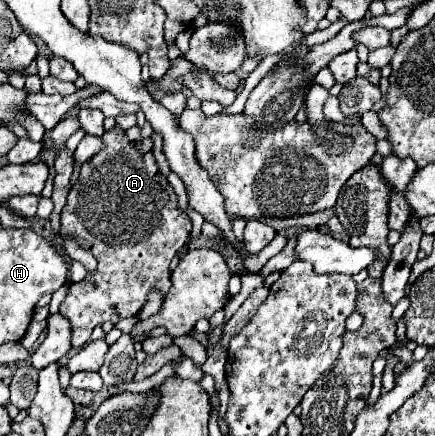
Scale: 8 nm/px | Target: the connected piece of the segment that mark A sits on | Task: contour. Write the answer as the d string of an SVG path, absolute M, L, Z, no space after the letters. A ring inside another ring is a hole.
M118 126L106 130L102 140L104 148L96 156L92 156L92 160L86 160L82 164L80 176L72 184L68 202L62 210L62 234L74 236L82 246L90 248L90 252L98 258L98 270L94 274L88 274L86 280L70 284L70 292L66 300L60 304L60 314L72 326L74 348L86 346L96 326L104 322L118 324L128 316L136 316L142 310L146 296L152 288L158 288L162 294L166 294L172 286L170 282L172 258L186 244L192 230L188 214L178 208L176 192L156 166L156 160L152 156L152 140L146 138L140 144L132 144L126 138L126 132L120 130Z

